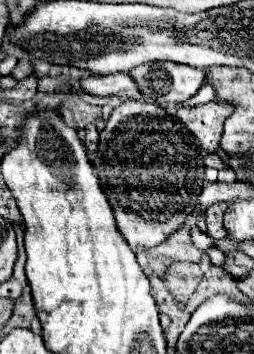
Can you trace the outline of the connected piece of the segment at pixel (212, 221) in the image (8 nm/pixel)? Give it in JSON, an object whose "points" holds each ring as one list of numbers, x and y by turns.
{"points":[[213,203,207,207,207,235,213,237,213,239,225,239,227,233,225,233,225,227,223,227,223,213,227,211,229,203]]}

